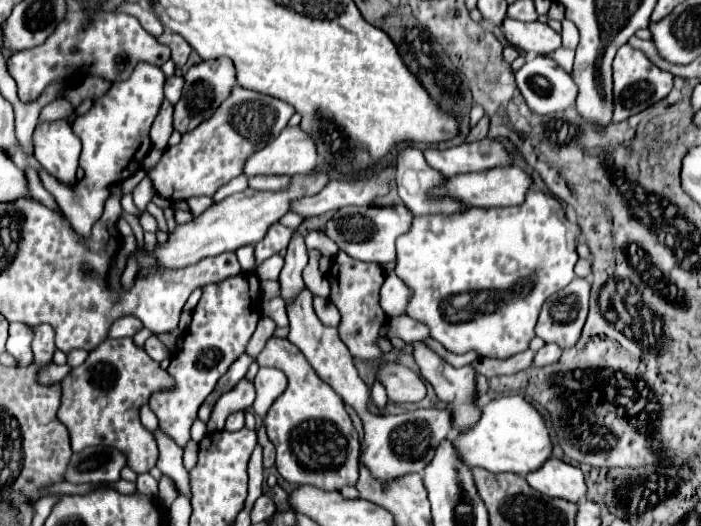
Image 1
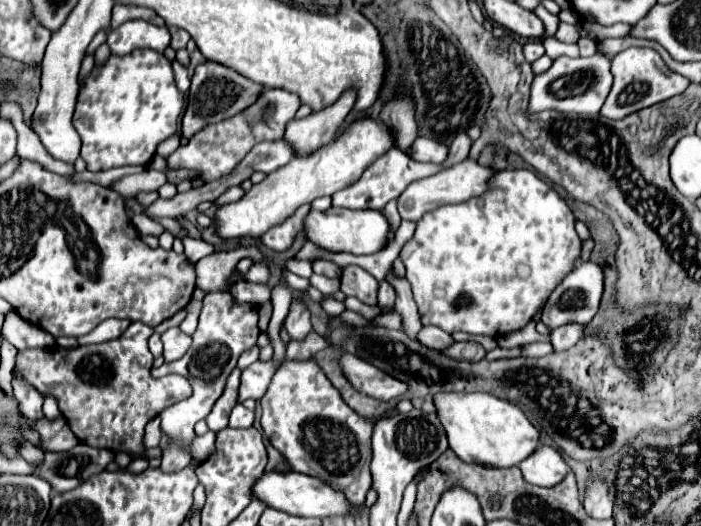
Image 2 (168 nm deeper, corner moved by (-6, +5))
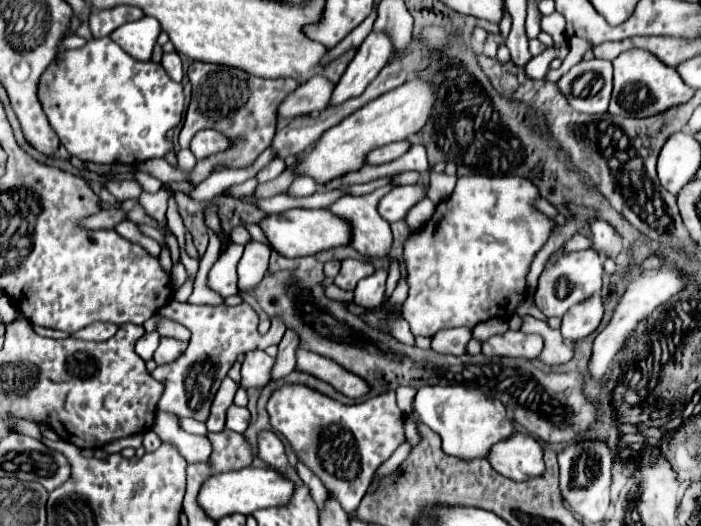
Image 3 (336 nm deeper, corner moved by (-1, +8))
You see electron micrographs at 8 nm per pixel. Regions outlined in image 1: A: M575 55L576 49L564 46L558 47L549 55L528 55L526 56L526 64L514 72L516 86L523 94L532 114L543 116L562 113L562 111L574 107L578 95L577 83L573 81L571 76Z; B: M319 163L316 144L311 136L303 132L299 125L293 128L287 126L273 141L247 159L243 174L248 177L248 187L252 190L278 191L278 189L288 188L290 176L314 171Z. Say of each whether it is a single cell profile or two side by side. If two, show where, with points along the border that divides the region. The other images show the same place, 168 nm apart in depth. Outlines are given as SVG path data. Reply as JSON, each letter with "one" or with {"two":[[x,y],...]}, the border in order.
{"A":{"two":[[547,56],[554,59],[570,73]]},"B":{"two":[[247,176],[255,174],[285,174],[289,176]]}}

